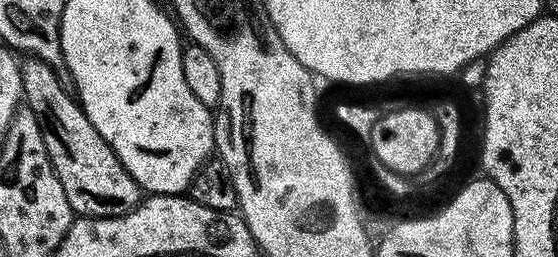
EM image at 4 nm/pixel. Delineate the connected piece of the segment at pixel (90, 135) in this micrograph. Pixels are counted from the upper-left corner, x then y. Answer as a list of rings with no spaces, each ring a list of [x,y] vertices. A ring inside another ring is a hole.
[[[26,56],[21,61],[21,90],[26,106],[35,115],[39,122],[39,129],[43,133],[44,146],[47,147],[48,157],[63,186],[63,193],[71,204],[72,211],[81,217],[114,217],[125,214],[138,204],[143,197],[143,191],[135,179],[122,165],[122,161],[114,153],[106,140],[99,135],[99,131],[92,127],[91,121],[81,109],[80,102],[66,87],[63,88],[60,74],[56,73],[49,64],[39,60],[38,57]]]

